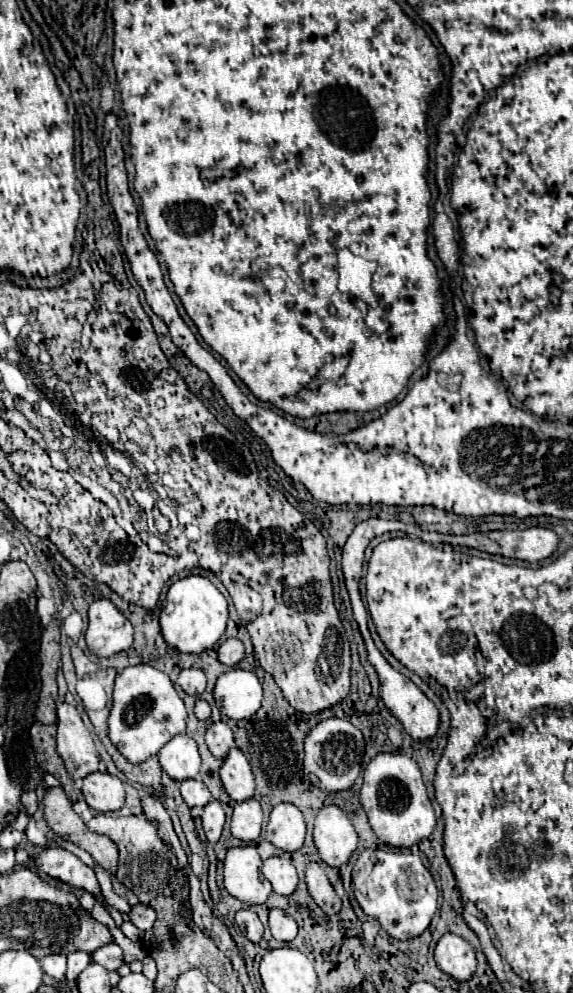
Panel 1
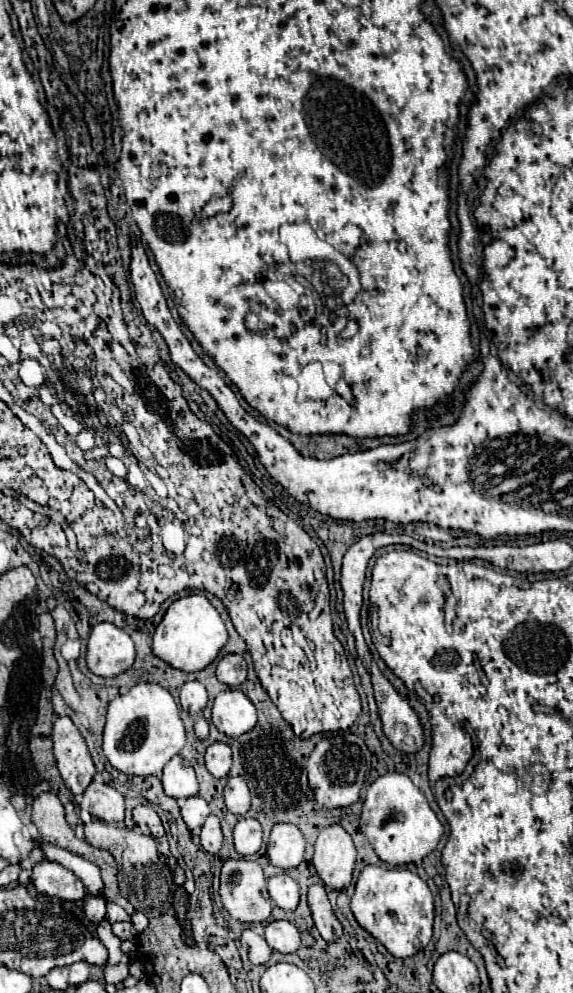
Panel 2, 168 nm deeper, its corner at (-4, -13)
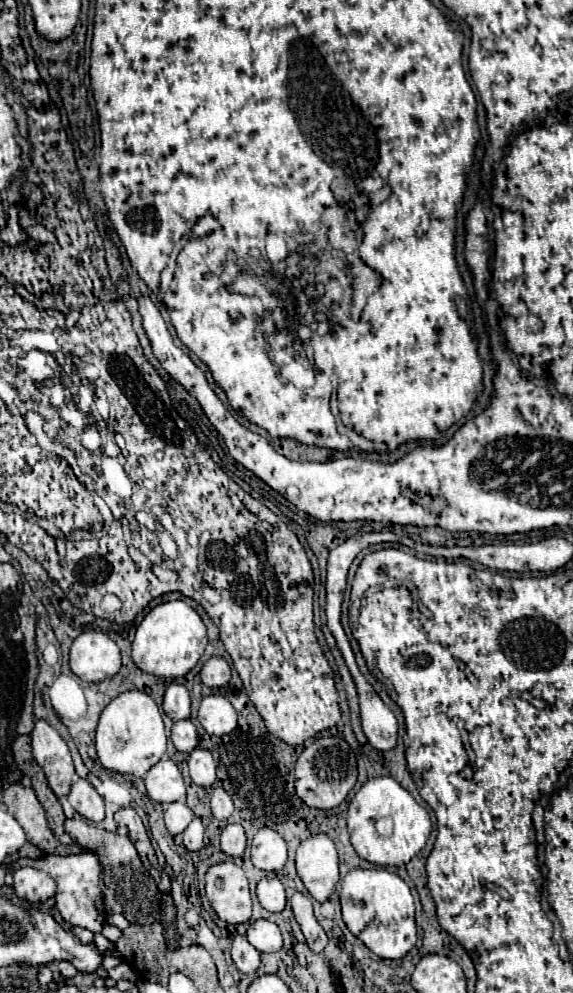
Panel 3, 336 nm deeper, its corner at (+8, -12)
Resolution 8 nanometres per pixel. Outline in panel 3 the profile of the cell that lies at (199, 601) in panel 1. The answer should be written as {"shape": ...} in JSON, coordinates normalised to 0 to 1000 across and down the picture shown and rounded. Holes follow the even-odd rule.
{"shape":[[[298,604],[271,610],[239,630],[229,651],[232,653],[229,663],[250,677],[267,679],[274,683],[302,685],[323,681],[347,667],[358,651],[361,651],[361,636],[347,618],[319,604]]]}

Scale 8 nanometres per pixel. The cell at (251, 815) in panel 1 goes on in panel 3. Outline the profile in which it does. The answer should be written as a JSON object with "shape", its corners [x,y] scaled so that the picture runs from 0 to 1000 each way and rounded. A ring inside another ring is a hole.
{"shape":[[[396,830],[386,838],[386,856],[403,862],[417,864],[428,858],[428,836],[421,830]]]}

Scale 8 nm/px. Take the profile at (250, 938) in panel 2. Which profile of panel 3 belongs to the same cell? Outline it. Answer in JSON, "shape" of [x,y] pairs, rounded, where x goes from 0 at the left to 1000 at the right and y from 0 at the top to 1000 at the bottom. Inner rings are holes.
{"shape":[[[414,943],[407,947],[407,953],[403,953],[403,965],[407,965],[407,971],[410,975],[421,979],[421,981],[442,981],[449,979],[455,967],[452,967],[452,957],[442,955],[428,943]]]}

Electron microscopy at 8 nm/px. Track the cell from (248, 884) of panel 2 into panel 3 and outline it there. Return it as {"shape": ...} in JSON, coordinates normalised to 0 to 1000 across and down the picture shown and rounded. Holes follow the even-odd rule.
{"shape":[[[396,866],[361,876],[358,896],[368,914],[396,931],[435,928],[438,922],[438,900],[431,882],[421,872]]]}

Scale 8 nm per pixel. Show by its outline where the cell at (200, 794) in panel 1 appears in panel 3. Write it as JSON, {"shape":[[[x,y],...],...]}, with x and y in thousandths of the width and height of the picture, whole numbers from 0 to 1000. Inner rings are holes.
{"shape":[[[298,808],[288,814],[288,832],[302,842],[316,840],[333,826],[337,826],[337,818],[326,814],[323,808]]]}

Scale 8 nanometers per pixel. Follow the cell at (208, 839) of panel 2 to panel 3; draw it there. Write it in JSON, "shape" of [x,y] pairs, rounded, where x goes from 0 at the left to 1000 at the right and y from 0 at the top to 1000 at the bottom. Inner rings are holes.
{"shape":[[[337,824],[333,830],[323,834],[323,838],[319,838],[319,850],[333,858],[344,858],[344,856],[354,854],[354,830],[351,830],[351,826]]]}

